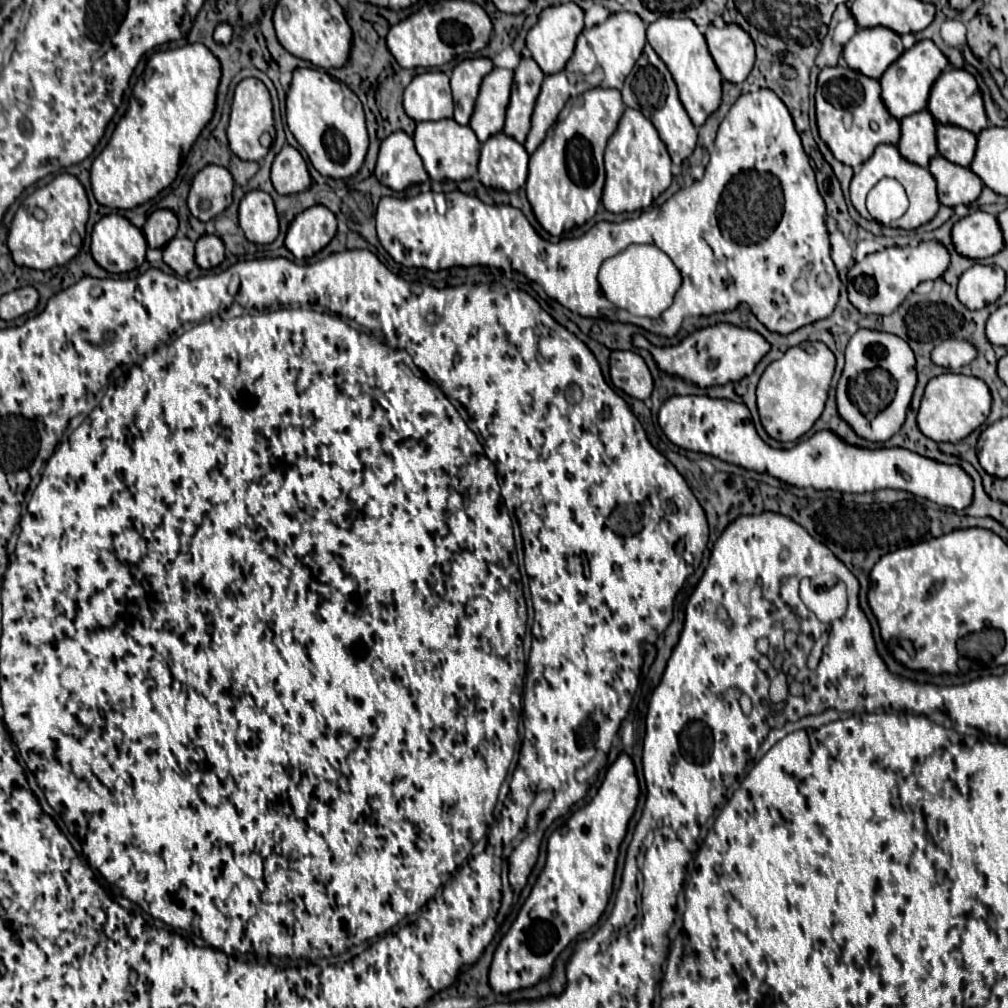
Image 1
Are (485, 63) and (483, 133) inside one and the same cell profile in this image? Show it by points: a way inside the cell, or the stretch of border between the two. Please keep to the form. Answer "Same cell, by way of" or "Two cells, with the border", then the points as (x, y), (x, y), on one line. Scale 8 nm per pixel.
Two cells, with the border (469, 125), (483, 80), (485, 76), (488, 76), (494, 70), (494, 67)

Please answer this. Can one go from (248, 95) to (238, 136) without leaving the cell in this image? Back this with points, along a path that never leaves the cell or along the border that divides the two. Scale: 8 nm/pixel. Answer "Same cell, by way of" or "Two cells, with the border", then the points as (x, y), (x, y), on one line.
Same cell, by way of (244, 133)

